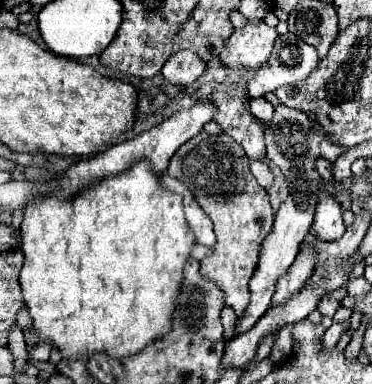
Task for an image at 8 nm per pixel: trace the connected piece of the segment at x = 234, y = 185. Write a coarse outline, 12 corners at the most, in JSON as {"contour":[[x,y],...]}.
{"contour":[[200,132],[166,174],[214,224],[200,274],[242,318],[274,212],[242,146]]}

